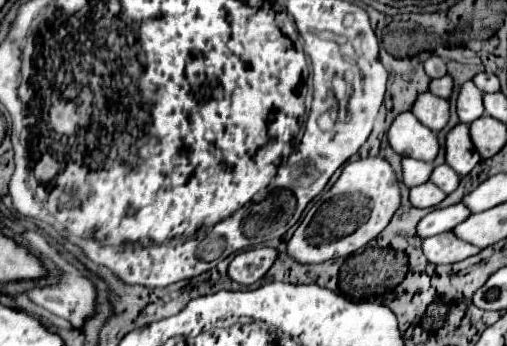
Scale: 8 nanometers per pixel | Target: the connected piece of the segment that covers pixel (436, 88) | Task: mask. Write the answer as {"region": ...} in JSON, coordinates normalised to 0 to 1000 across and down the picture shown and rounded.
{"region":[[[876,217],[868,228],[852,228],[848,234],[848,269],[860,275],[860,280],[872,280],[872,286],[884,286],[892,275],[892,223],[888,217]]]}

